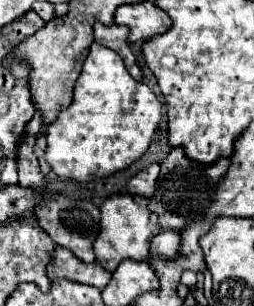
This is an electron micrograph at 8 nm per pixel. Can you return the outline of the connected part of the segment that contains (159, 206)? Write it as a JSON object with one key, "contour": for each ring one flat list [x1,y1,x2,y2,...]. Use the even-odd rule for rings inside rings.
{"contour":[[172,148,166,160,160,164,160,178,158,178,158,188,154,198,150,200,150,212,158,214,162,230,182,230,190,222,196,222,202,218,202,214,208,210,210,202,214,202,214,188,216,182,226,174,230,166,230,160,220,158,216,164,210,166,200,166,198,162,190,162,182,148],[164,186,168,186,164,190]]}

